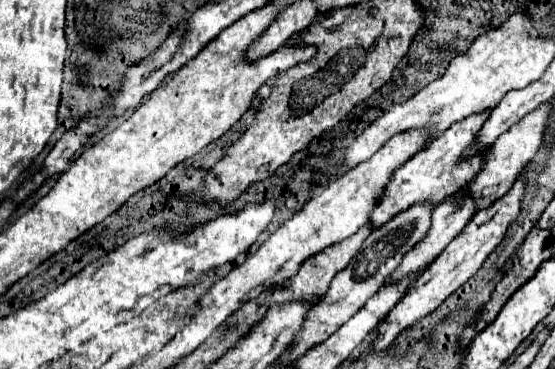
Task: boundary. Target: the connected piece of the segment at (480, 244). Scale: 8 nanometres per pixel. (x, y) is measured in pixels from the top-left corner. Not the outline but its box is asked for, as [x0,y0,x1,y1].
[373,176,527,350]

